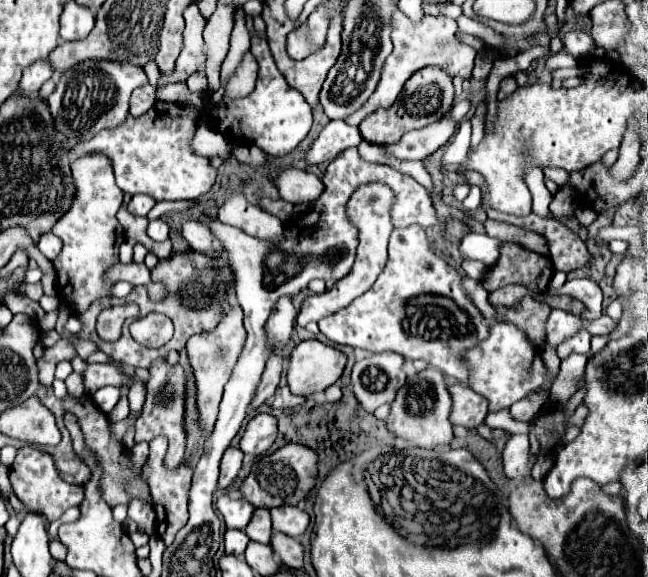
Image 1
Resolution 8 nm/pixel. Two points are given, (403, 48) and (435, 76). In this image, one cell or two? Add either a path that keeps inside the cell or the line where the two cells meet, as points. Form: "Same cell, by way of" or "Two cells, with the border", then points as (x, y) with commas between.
Two cells, with the border (405, 87), (406, 80), (409, 80), (410, 76), (414, 75), (414, 72), (429, 65), (445, 68), (446, 72), (449, 72), (450, 76), (453, 77)

